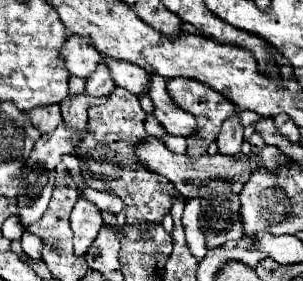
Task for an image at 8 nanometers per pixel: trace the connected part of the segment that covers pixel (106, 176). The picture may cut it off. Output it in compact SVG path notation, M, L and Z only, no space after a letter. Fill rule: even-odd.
M115 88L113 94L109 94L105 104L97 104L89 108L87 132L91 132L91 138L101 144L79 142L75 150L75 156L83 158L79 160L79 172L85 184L101 192L113 190L127 206L127 212L125 212L127 224L145 224L145 222L161 224L163 218L171 212L173 200L177 196L175 186L165 176L157 176L151 170L147 170L147 166L141 164L135 154L135 146L141 142L147 142L147 132L143 126L145 120L147 120L147 114L143 112L139 98L127 92L125 88ZM121 168L133 174L123 174Z

